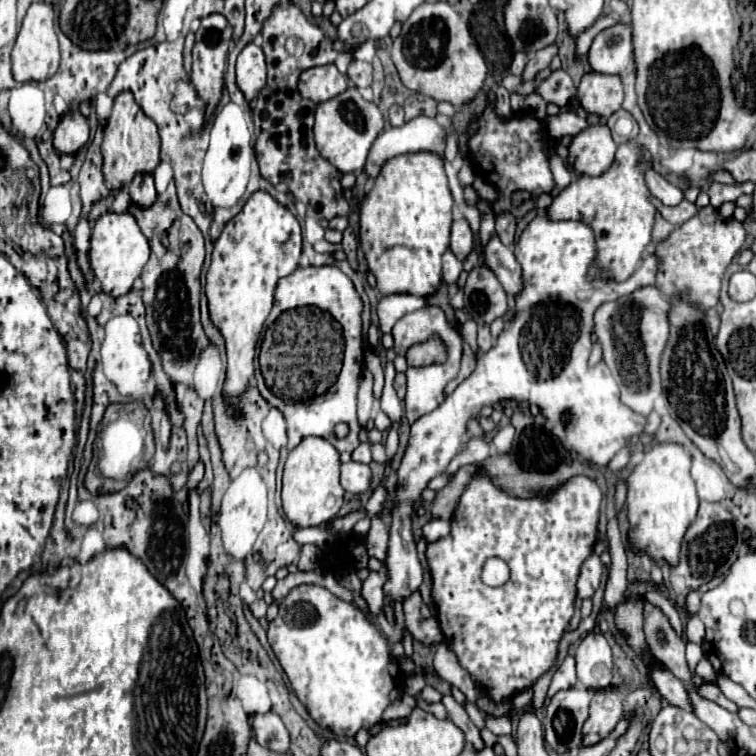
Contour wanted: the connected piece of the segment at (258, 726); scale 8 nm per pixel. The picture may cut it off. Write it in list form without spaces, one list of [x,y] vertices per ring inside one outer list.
[[[275,711],[251,715],[251,727],[261,747],[271,751],[289,751],[289,733]]]

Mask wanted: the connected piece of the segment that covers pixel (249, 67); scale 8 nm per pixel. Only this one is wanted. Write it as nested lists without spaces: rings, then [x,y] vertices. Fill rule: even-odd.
[[[251,41],[237,57],[237,85],[247,101],[259,95],[259,91],[265,87],[265,77],[267,69],[263,49]]]

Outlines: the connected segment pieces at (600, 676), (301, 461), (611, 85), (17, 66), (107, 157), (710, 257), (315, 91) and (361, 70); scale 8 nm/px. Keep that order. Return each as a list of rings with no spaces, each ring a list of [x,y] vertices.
[[[589,633],[577,647],[577,685],[599,691],[611,685],[613,657],[607,639],[601,633]]]
[[[305,437],[287,457],[283,471],[283,511],[297,527],[325,525],[337,517],[343,507],[343,487],[339,483],[341,459],[339,451],[323,437]]]
[[[587,73],[581,83],[579,101],[581,107],[589,115],[597,117],[611,117],[623,101],[623,85],[617,75],[603,75],[603,73]]]
[[[39,1],[33,3],[21,23],[21,31],[17,35],[15,47],[11,51],[13,61],[13,77],[19,83],[25,81],[45,81],[59,69],[59,39],[55,33],[55,11],[51,3]]]
[[[123,91],[115,97],[113,113],[105,125],[101,153],[103,153],[105,183],[111,189],[129,185],[135,173],[153,173],[155,167],[159,165],[159,153],[161,153],[159,129],[155,121],[143,113],[141,105],[135,101],[131,91]]]
[[[711,205],[701,207],[697,217],[685,221],[669,235],[667,241],[657,245],[655,255],[661,261],[657,271],[659,291],[669,299],[669,303],[683,301],[701,311],[715,307],[719,301],[723,271],[741,251],[745,239],[746,231],[741,222],[733,217],[721,217]]]
[[[335,65],[311,67],[299,77],[299,93],[313,103],[323,103],[341,95],[347,89],[343,73]]]
[[[353,59],[351,63],[349,63],[349,69],[347,69],[347,77],[361,89],[361,87],[369,87],[371,85],[371,71],[373,71],[373,67],[371,67],[371,63],[365,63],[365,61],[357,61],[357,59]]]

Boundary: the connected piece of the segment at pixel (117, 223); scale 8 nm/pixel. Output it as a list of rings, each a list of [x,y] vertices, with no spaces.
[[[129,211],[121,213],[103,213],[91,233],[91,249],[89,249],[89,263],[93,267],[95,277],[101,281],[101,289],[107,295],[119,297],[131,291],[133,281],[141,275],[145,263],[149,261],[149,241],[137,225],[137,219]]]

